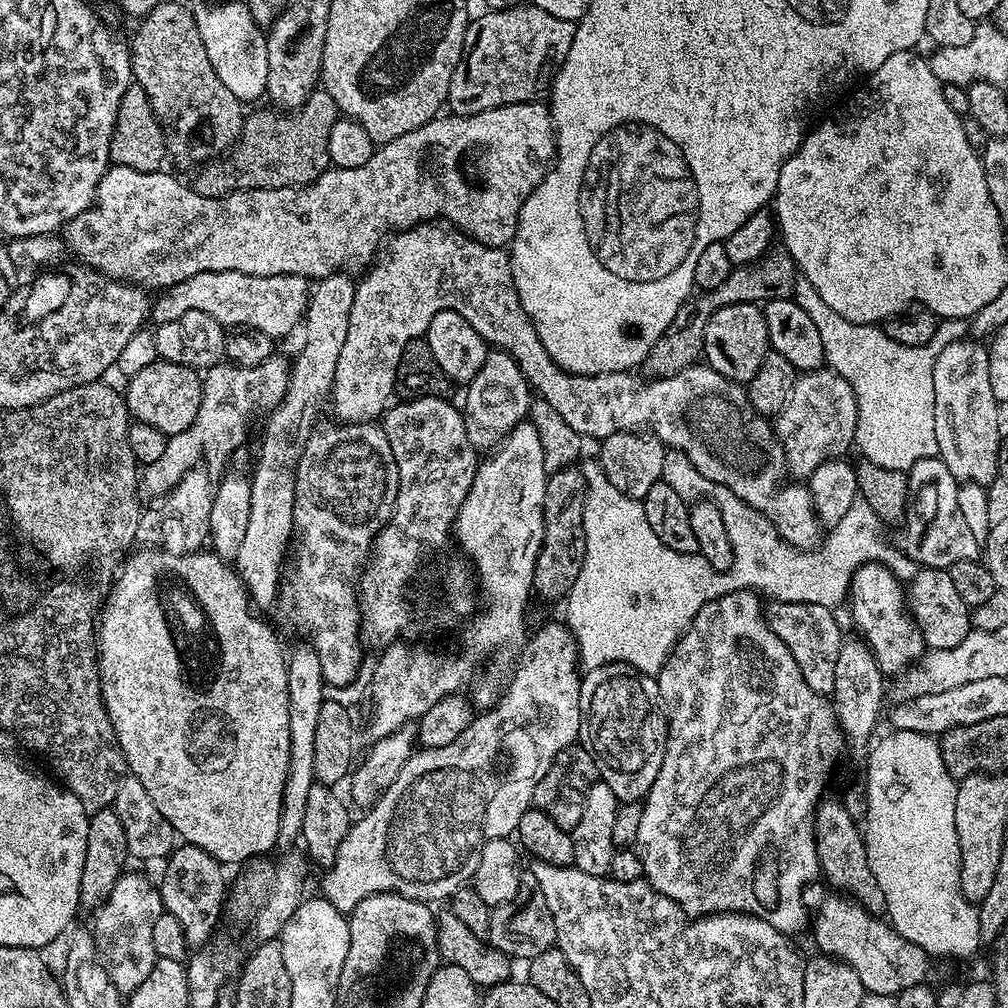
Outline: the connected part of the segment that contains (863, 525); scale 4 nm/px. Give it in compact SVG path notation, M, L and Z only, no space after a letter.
M731 494L726 496L719 509L734 552L734 562L727 571L712 572L712 576L716 576L716 584L724 584L724 596L735 592L728 588L728 580L740 580L740 584L736 584L736 592L755 591L765 597L770 596L768 598L777 603L806 602L834 610L847 601L853 575L862 565L885 563L902 582L913 580L920 569L916 560L910 559L895 543L886 546L880 534L882 521L870 504L859 496L846 510L845 517L831 525L830 534L825 535L818 549L800 549L787 543L760 511Z

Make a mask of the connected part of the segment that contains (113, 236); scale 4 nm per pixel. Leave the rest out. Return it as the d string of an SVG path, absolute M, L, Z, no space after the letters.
M527 100L524 104L507 104L498 106L494 110L482 110L473 116L458 116L455 114L437 115L421 128L415 128L410 134L402 134L388 144L377 147L372 157L357 168L329 167L317 180L309 184L301 184L299 188L284 189L250 189L248 191L230 192L224 197L204 197L195 191L192 186L175 180L168 170L158 172L139 172L125 164L109 167L100 185L96 187L96 199L92 207L88 208L78 218L74 218L66 225L66 244L74 255L80 259L81 265L101 272L111 280L122 280L125 284L139 284L145 290L163 290L182 282L186 278L194 278L194 274L203 272L225 272L234 270L242 274L255 276L277 276L278 274L294 274L309 278L323 278L331 276L333 272L360 268L364 270L377 259L382 245L389 234L395 234L403 229L412 228L416 224L425 222L444 221L453 224L467 236L472 236L488 248L504 248L511 245L516 227L518 214L526 202L526 198L544 180L550 165L556 155L556 133L552 127L552 114L547 103L540 104L536 100Z

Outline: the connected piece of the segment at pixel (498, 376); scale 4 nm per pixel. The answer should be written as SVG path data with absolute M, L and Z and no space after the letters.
M489 351L482 370L478 370L478 374L467 381L466 388L468 393L462 403L466 434L477 450L495 449L508 437L510 430L514 430L514 426L525 423L530 389L522 370L518 370L518 362L509 352Z

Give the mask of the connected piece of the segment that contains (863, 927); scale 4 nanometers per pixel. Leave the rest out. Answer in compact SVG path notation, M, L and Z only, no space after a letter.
M832 894L820 904L820 909L814 912L814 928L816 924L816 944L821 953L827 954L835 959L842 960L850 965L862 978L862 986L865 993L874 995L888 995L895 997L896 993L906 990L910 986L918 986L925 983L928 972L930 957L927 952L922 951L914 942L902 938L891 923L880 921L879 915L867 912L858 901L844 894Z

